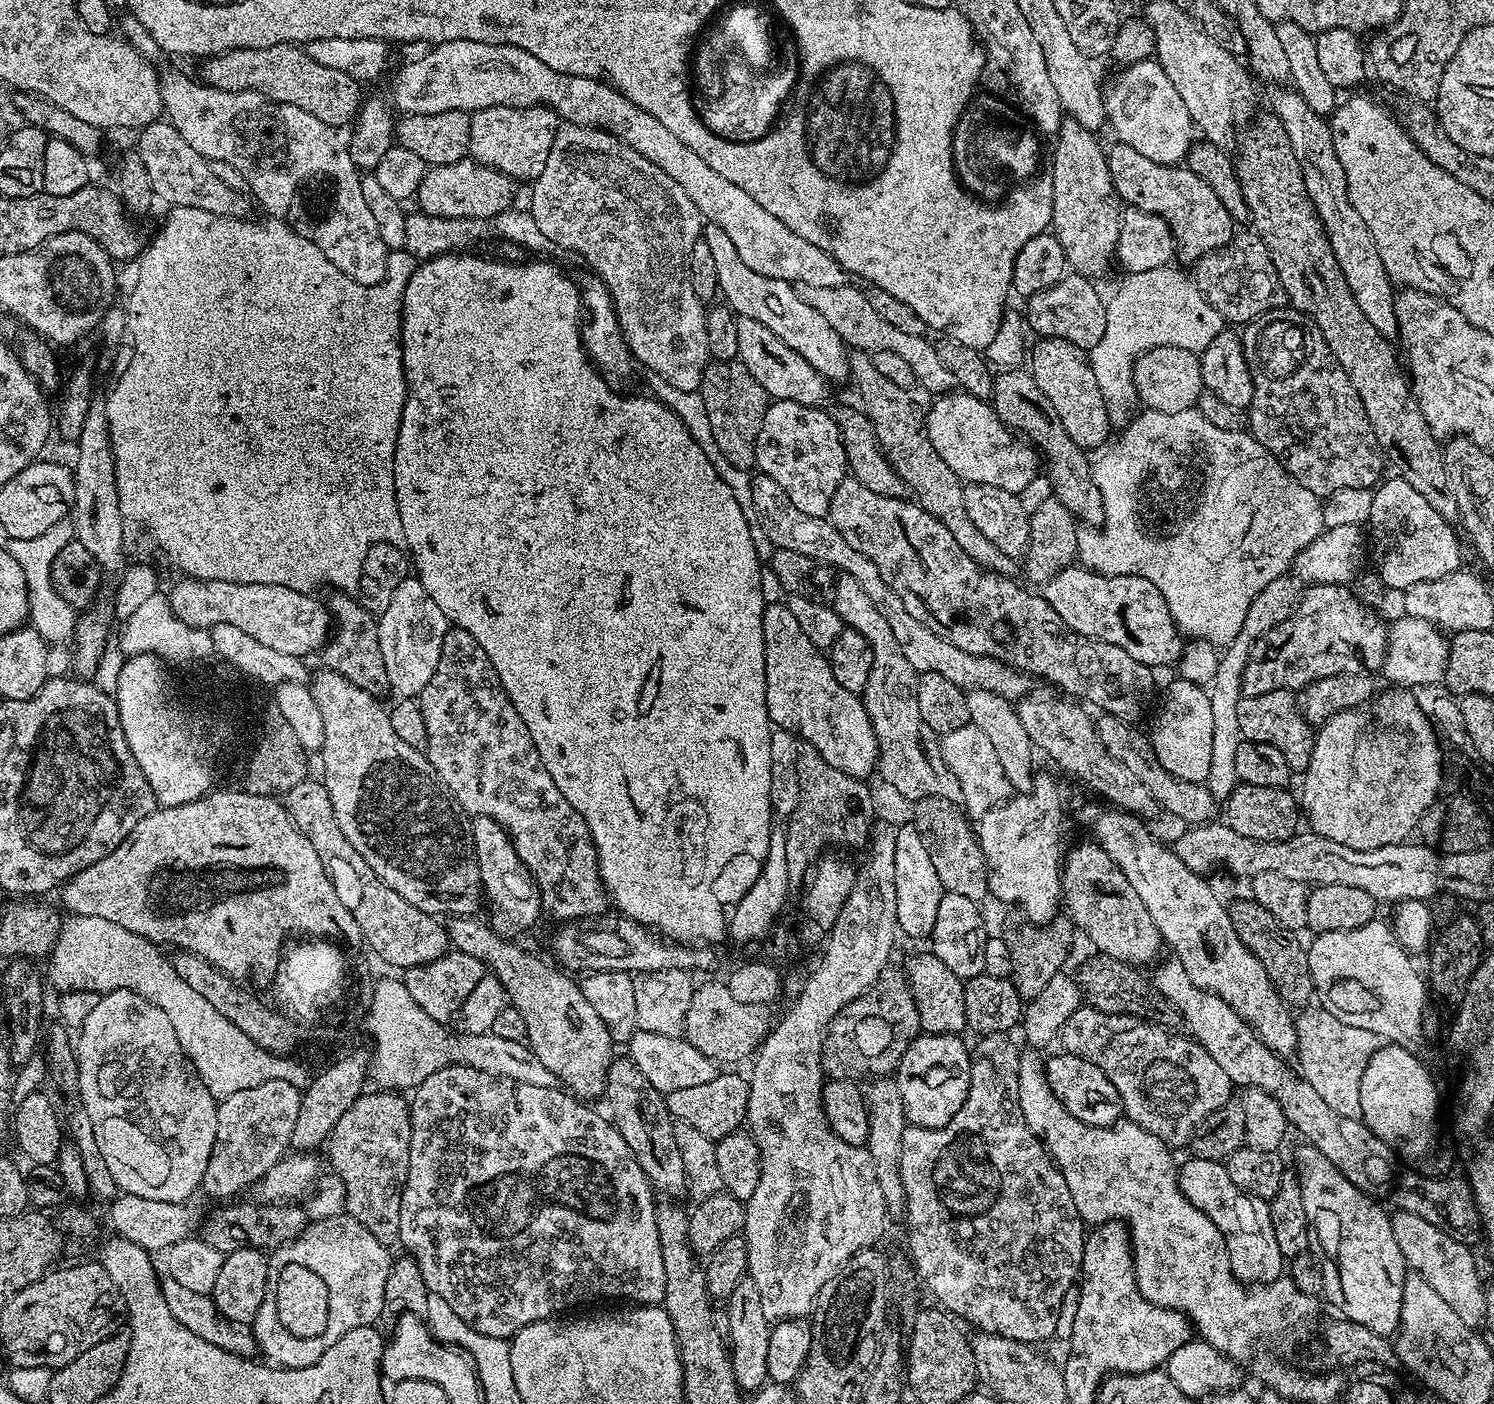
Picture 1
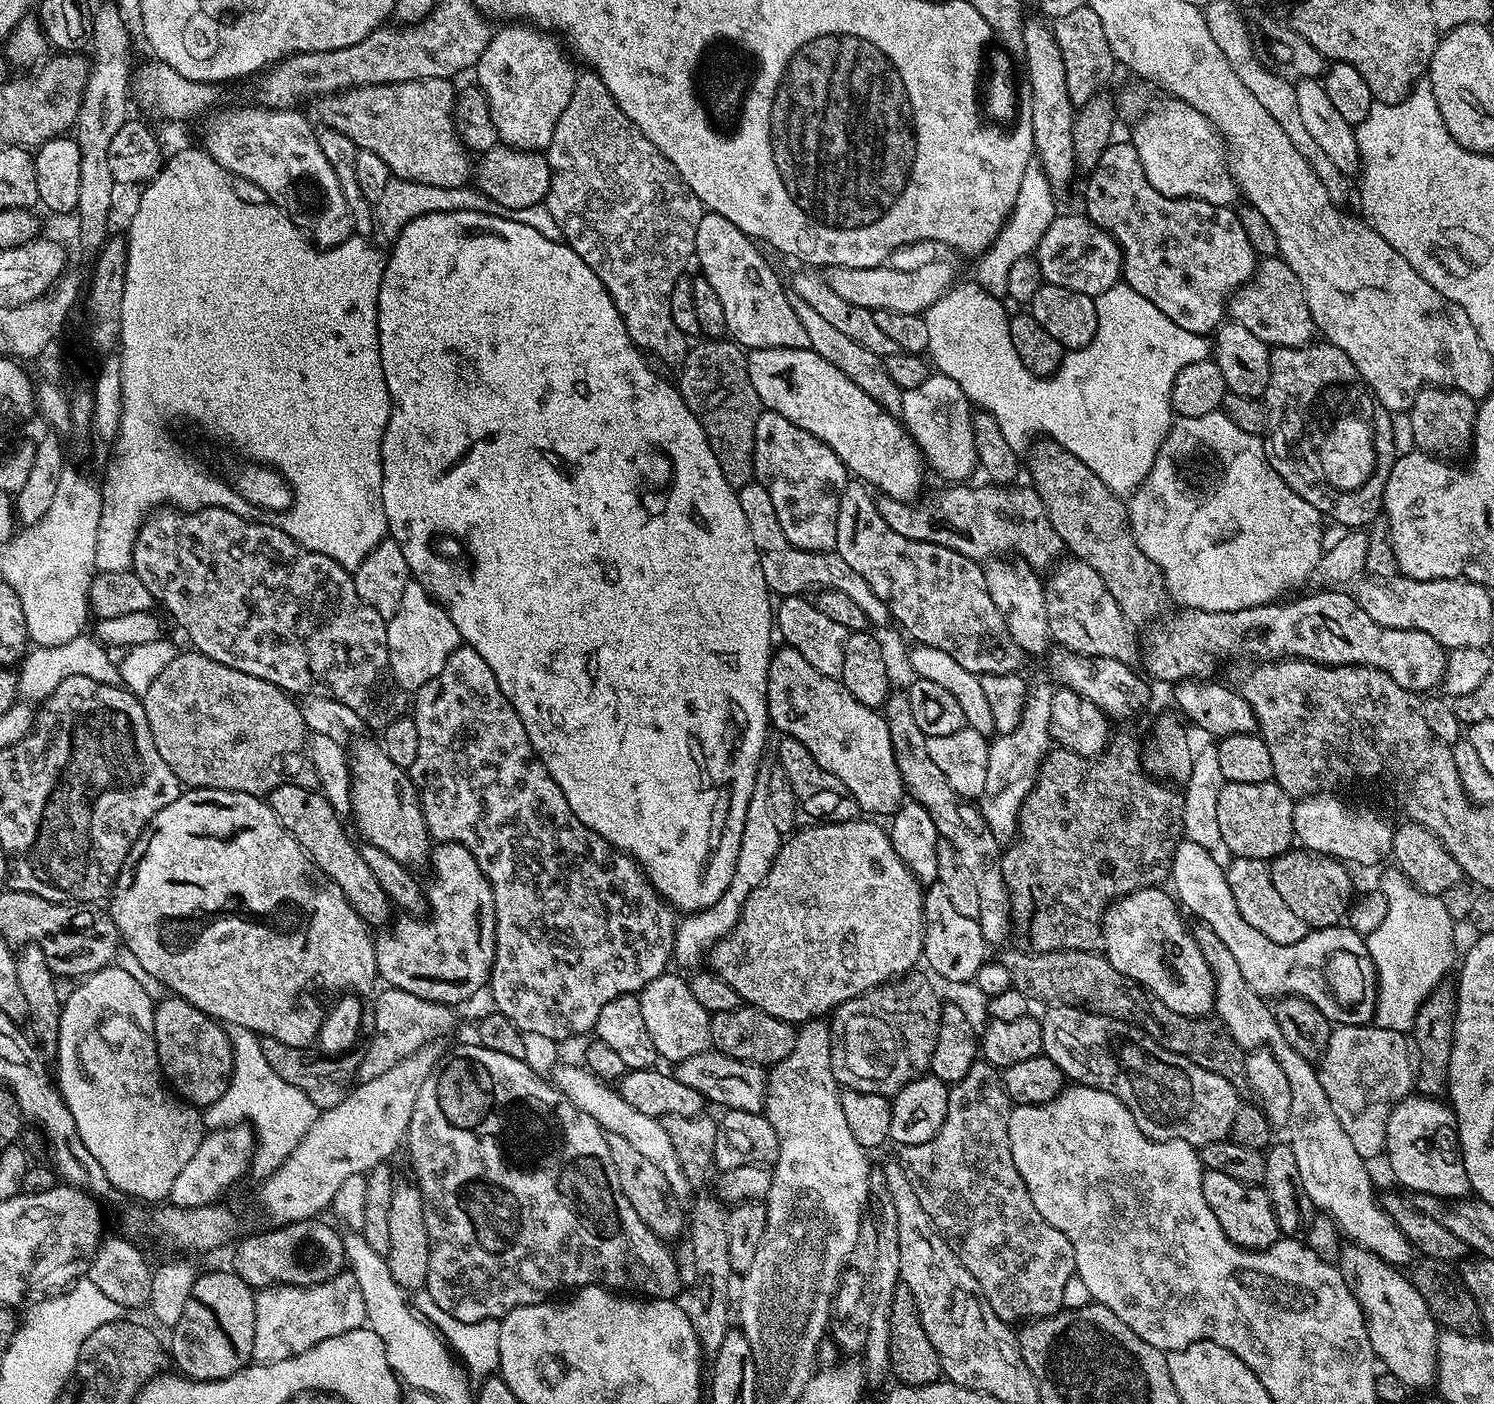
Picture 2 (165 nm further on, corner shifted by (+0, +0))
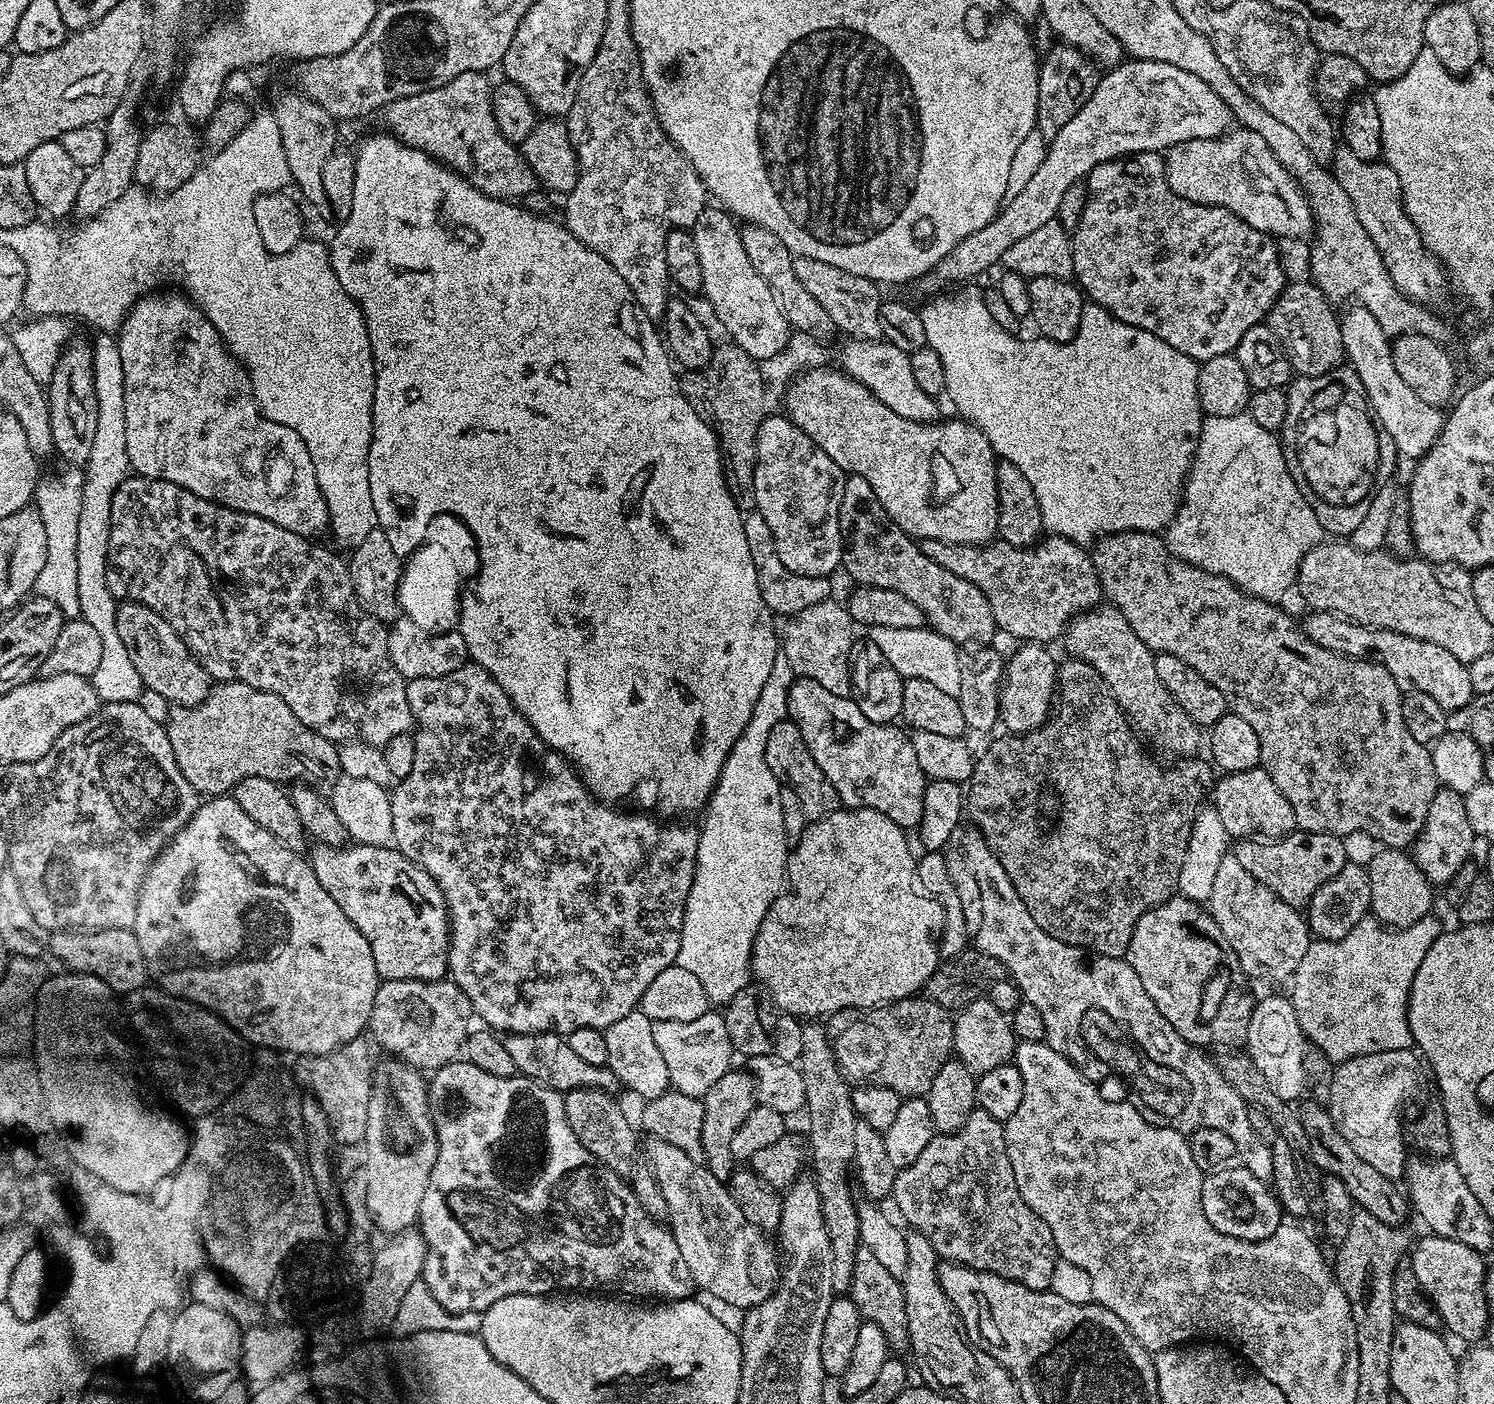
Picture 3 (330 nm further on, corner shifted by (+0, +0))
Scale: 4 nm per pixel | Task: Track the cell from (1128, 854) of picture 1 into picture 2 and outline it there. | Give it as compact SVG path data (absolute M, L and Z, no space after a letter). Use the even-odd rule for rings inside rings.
M1200 926L1195 929L1194 935L1202 950L1202 958L1206 958L1212 971L1212 980L1216 983L1215 1015L1228 1027L1228 1033L1239 1042L1241 1048L1255 1050L1266 1046L1290 1082L1290 1118L1286 1125L1286 1140L1294 1150L1298 1174L1306 1194L1310 1194L1310 1202L1323 1215L1333 1216L1341 1233L1351 1243L1373 1252L1387 1264L1411 1265L1414 1260L1413 1246L1380 1207L1380 1196L1368 1173L1369 1165L1360 1157L1358 1150L1354 1150L1346 1130L1342 1130L1342 1122L1338 1122L1338 1114L1334 1114L1334 1106L1330 1106L1330 1098L1326 1098L1326 1090L1322 1090L1317 1065L1302 1058L1302 1054L1291 1048L1286 1038L1282 1038L1273 1009L1264 997L1247 984L1241 967L1214 930Z

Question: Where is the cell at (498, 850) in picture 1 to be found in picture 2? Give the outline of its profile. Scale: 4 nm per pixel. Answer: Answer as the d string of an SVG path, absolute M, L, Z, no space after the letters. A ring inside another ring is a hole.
M440 842L435 845L434 851L431 853L430 856L430 865L432 864L432 868L436 871L437 880L433 882L432 885L427 886L426 888L426 904L427 907L432 907L432 917L429 920L416 920L420 918L413 918L411 915L404 914L401 915L401 920L397 922L396 925L393 926L389 932L384 932L381 936L377 935L375 937L374 943L376 946L376 971L378 973L379 979L381 981L385 980L383 983L390 988L397 988L398 990L406 990L410 994L418 994L418 998L426 998L430 1002L434 1002L435 1004L447 1004L449 1006L457 1006L456 1004L460 1004L463 1000L468 1000L471 998L472 995L475 994L476 991L479 990L481 987L482 989L488 983L488 977L492 975L492 963L494 962L494 950L496 949L496 907L494 906L494 894L492 893L492 887L490 886L490 882L487 880L486 877L482 874L482 870L478 866L478 862L474 858L474 854L470 854L470 850L466 846L462 846L461 844L450 844L447 842Z

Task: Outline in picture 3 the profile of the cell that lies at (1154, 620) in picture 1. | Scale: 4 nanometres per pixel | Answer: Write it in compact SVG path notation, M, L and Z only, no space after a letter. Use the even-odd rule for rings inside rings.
M1315 610L1307 613L1309 616L1302 620L1304 633L1317 644L1326 650L1336 652L1340 656L1350 656L1354 660L1369 660L1375 664L1386 666L1390 674L1398 682L1401 693L1421 692L1430 694L1438 706L1442 706L1448 713L1466 706L1472 701L1474 695L1470 686L1470 670L1450 650L1442 650L1442 646L1434 646L1434 642L1426 642L1418 638L1410 638L1406 634L1391 632L1385 628L1368 628L1365 624L1357 624L1355 620L1349 620L1347 616L1338 616L1334 612L1318 612Z

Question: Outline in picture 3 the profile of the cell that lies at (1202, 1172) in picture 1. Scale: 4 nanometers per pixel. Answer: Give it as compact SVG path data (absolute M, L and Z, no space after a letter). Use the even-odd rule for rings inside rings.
M1243 1166L1205 1175L1202 1182L1202 1210L1206 1210L1206 1218L1210 1218L1210 1226L1214 1226L1214 1230L1239 1240L1265 1240L1277 1232L1282 1223L1282 1209L1275 1191L1265 1181L1254 1178L1254 1174Z

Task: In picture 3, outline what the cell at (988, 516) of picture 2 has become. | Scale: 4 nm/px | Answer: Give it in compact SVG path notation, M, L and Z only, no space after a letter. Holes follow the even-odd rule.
M1045 535L1031 548L1015 548L1003 542L989 542L983 546L975 544L947 544L937 540L919 541L920 549L930 558L930 562L938 562L942 570L950 570L950 574L958 574L958 578L966 578L966 582L974 582L978 590L990 602L990 610L994 614L994 622L1001 633L1013 636L1016 642L1035 642L1047 645L1048 640L1059 641L1063 637L1068 623L1073 616L1079 616L1099 605L1102 600L1100 583L1096 567L1087 547L1070 542L1061 536Z

